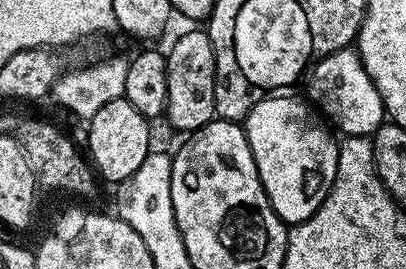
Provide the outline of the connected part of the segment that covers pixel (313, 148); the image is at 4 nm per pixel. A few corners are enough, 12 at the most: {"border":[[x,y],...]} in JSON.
{"border":[[269,95],[246,132],[274,211],[310,219],[338,141],[307,100]]}

